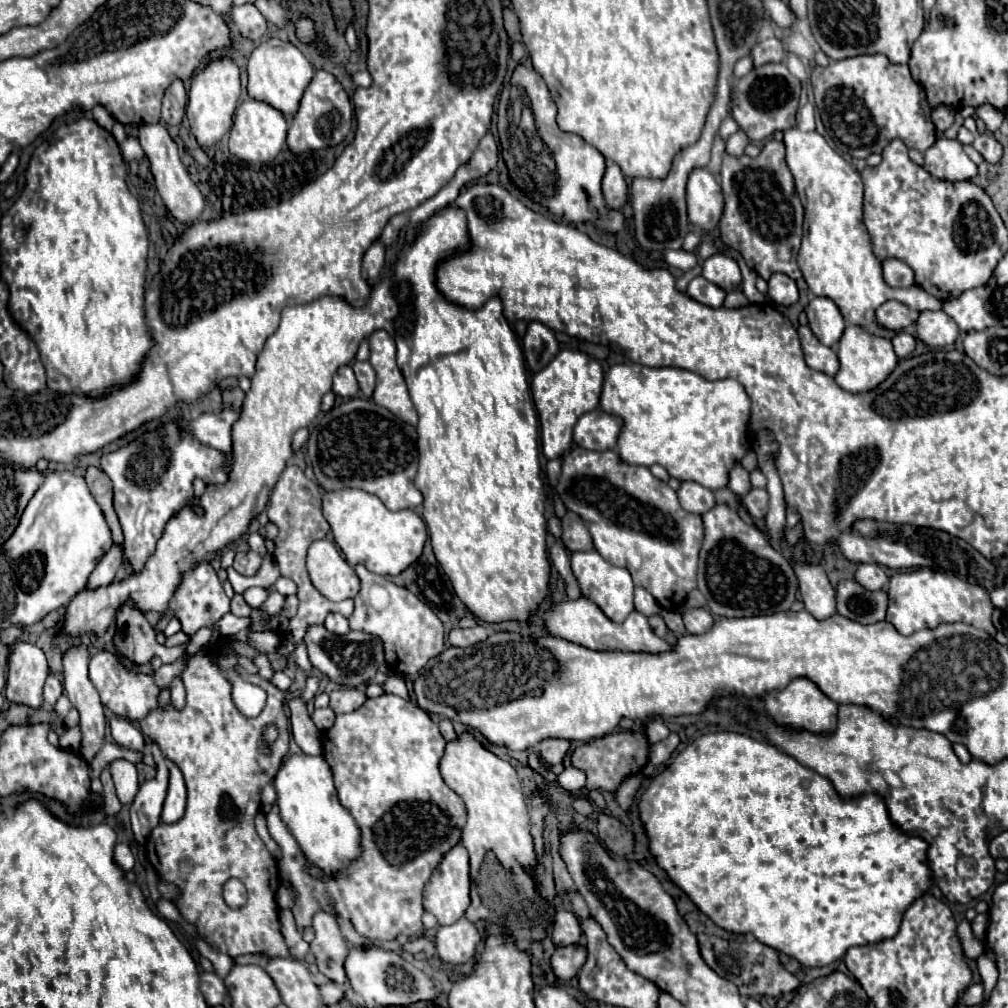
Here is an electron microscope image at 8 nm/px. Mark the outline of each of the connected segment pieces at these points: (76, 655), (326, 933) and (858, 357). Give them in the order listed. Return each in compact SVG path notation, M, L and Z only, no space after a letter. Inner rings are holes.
M73 647L65 653L63 657L63 667L65 667L65 691L67 691L67 697L71 699L73 707L79 711L81 715L81 721L79 721L79 727L81 727L81 747L79 747L79 753L85 761L91 761L97 751L103 747L103 733L105 733L105 713L103 713L103 705L101 705L101 699L99 699L99 693L97 689L93 687L93 683L89 681L89 675L87 675L87 649L85 647Z
M317 911L313 915L313 929L315 939L311 941L311 953L317 959L319 971L329 979L333 979L335 983L345 983L347 975L343 969L343 961L349 949L335 917L331 913Z
M849 325L839 341L839 349L837 349L841 367L835 375L835 381L839 387L843 387L849 393L867 393L871 389L875 389L879 383L883 383L889 373L895 369L897 365L897 355L893 351L893 345L889 339L885 337L877 337L867 333L863 327L857 325Z

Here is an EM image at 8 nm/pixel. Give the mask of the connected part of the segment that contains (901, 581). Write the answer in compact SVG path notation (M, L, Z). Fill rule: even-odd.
M929 567L917 568L915 571L895 573L889 581L889 609L887 621L895 625L901 635L911 635L913 631L933 629L941 623L967 623L977 629L985 629L989 635L995 635L991 623L993 603L989 601L989 591L981 585L959 579L953 573L937 571Z

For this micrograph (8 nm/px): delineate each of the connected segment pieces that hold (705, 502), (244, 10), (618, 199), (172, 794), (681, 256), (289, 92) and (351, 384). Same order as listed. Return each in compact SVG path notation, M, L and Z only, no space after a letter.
M683 481L681 487L677 489L677 497L685 511L697 513L697 515L707 513L709 509L713 509L713 505L717 505L713 491L695 481Z
M253 3L233 7L231 17L233 17L233 23L237 25L237 29L241 31L241 35L245 35L247 39L257 41L267 31L267 21L265 21L265 17L259 13L259 9Z
M607 161L601 189L603 189L603 197L605 197L605 203L609 209L619 209L629 199L629 189L627 189L625 177L623 177L619 165L615 165L613 161Z
M167 763L169 765L169 791L167 791L167 799L161 811L161 821L163 823L175 823L185 815L185 799L187 799L187 789L185 789L185 781L183 781L183 773L177 765Z
M665 251L665 261L669 263L669 265L673 265L673 267L679 267L679 269L683 269L683 271L689 271L689 269L693 269L695 265L697 265L697 257L695 257L695 253L685 253L685 251Z
M269 39L269 41L263 41L251 53L247 73L249 73L249 83L247 83L249 97L275 107L287 119L291 119L293 113L297 113L303 91L313 77L313 67L293 43L287 43L281 39Z
M351 365L339 367L339 371L333 377L333 391L339 397L355 397L357 395L359 385L357 385L357 379L355 379L355 373L353 373Z

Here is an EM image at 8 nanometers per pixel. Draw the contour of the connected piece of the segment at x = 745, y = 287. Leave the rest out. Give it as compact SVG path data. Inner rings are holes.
M739 259L739 267L742 274L741 288L749 302L751 304L765 303L764 295L759 293L755 287L757 274L747 267L744 259Z

